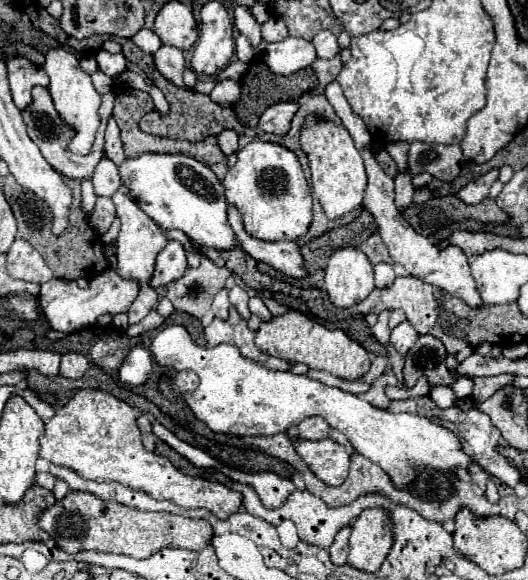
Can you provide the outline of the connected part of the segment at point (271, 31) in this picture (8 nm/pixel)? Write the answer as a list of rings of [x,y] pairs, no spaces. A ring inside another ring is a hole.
[[[272,16],[268,22],[262,24],[262,38],[266,42],[280,42],[286,36],[288,36],[288,28],[284,20],[276,20],[276,16]]]

